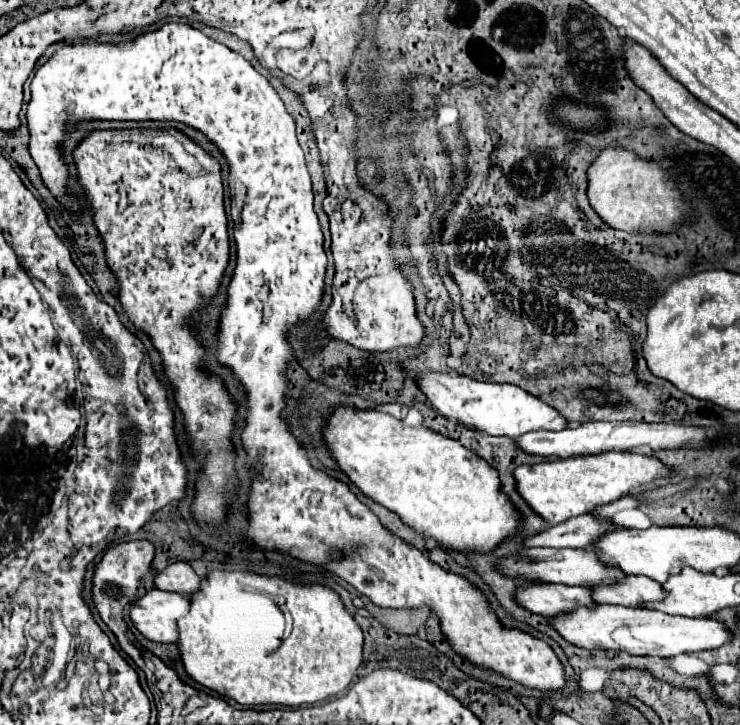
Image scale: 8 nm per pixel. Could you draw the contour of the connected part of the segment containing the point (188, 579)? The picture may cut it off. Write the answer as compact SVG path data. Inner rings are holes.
M176 561L168 565L162 573L156 575L154 583L158 589L176 591L180 595L192 595L196 589L200 589L200 577L188 561Z

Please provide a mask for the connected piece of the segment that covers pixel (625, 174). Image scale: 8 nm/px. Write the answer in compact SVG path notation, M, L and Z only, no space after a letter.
M604 149L594 165L590 165L588 199L594 211L602 217L602 221L622 231L670 231L684 217L684 213L688 213L688 205L682 201L672 179L668 179L668 173L658 169L658 165L650 161L642 161L626 149Z

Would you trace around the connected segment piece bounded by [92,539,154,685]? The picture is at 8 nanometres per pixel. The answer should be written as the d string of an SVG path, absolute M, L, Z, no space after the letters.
M146 539L142 541L126 541L126 543L120 543L120 545L114 545L110 547L102 561L96 563L96 571L94 571L94 587L92 587L92 595L94 595L94 603L96 603L96 609L102 617L102 621L114 631L114 635L118 637L118 643L120 647L136 661L136 665L146 673L148 677L148 685L150 685L150 667L144 663L144 653L132 645L132 639L130 639L130 629L126 625L126 619L124 619L124 613L130 609L130 605L134 603L136 599L136 593L138 593L138 587L142 583L142 577L148 573L150 565L152 565L152 559L154 559L154 545Z

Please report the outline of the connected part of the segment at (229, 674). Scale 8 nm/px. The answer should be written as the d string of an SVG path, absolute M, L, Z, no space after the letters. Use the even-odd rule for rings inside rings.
M212 571L202 585L186 617L178 619L178 647L186 673L200 685L232 697L240 705L286 705L300 707L340 695L362 663L364 635L354 617L346 611L338 593L322 585L294 585L278 577L264 577L242 571ZM246 589L286 599L294 619L292 633L274 651L250 651L248 637L224 641L224 617L220 605L232 607Z

